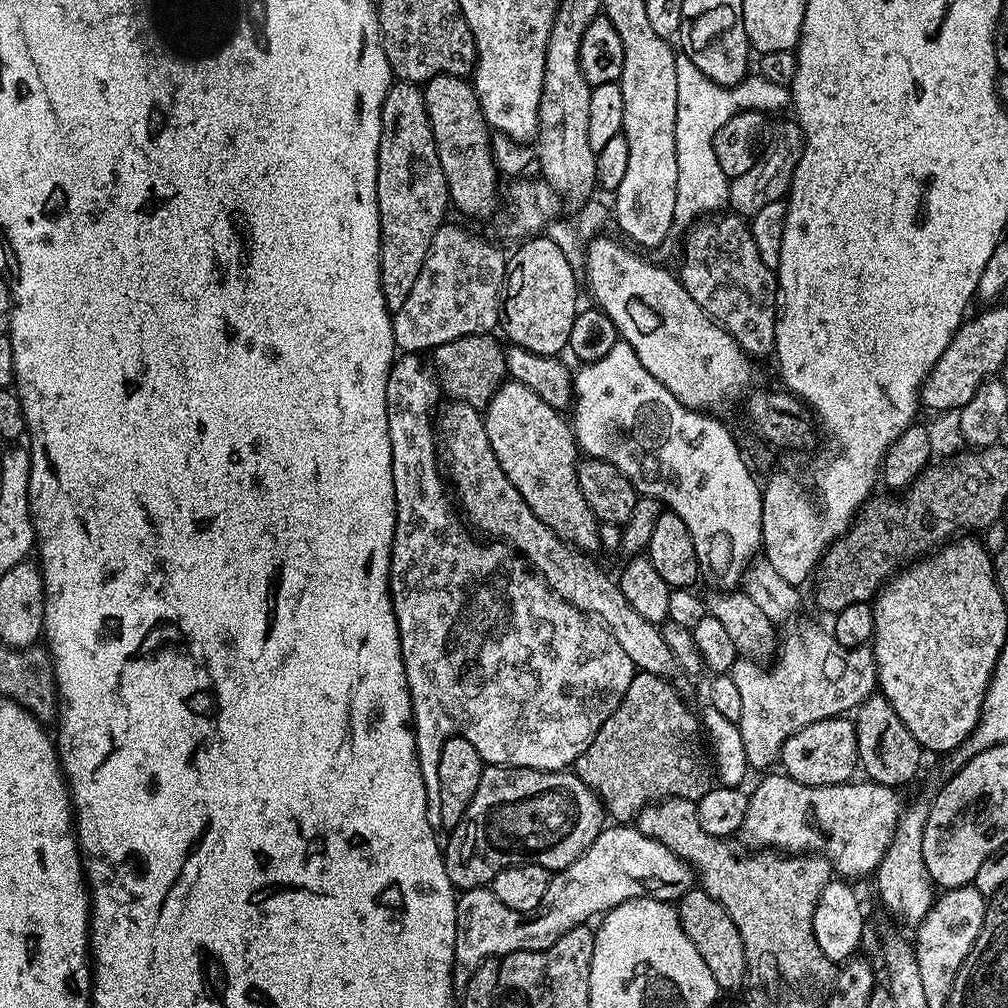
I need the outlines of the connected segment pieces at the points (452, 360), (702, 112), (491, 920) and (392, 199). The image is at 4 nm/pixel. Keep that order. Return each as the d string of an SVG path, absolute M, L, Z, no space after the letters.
M495 335L463 336L454 338L454 342L439 344L431 349L430 368L440 379L440 384L449 392L452 400L465 400L470 406L484 410L501 384L508 376L505 345L495 340Z
M683 54L677 55L678 66L678 114L676 115L676 157L678 158L678 198L674 198L674 218L676 224L682 226L691 225L693 222L711 217L721 211L720 207L728 204L728 185L730 177L722 170L722 166L716 164L714 158L714 134L730 118L734 118L740 112L759 110L765 114L780 112L787 109L790 104L789 89L770 82L765 76L749 74L742 82L738 82L733 88L725 88L715 84L690 58Z
M620 822L615 826L605 827L604 831L594 838L594 842L570 866L559 869L553 875L550 886L546 886L546 894L542 902L532 912L519 912L510 910L510 906L498 899L498 894L492 892L491 887L469 888L459 893L456 901L456 937L454 938L454 966L452 967L453 989L463 990L466 982L470 982L470 974L478 970L483 960L495 960L509 956L512 952L537 952L546 950L558 942L570 930L579 928L589 923L591 916L599 917L609 912L627 900L639 896L653 896L656 900L669 902L679 901L681 896L694 887L694 873L692 867L678 854L674 854L662 842L654 838L646 838L634 826Z
M396 80L388 88L382 102L382 134L378 150L378 214L380 215L380 285L382 298L388 311L402 310L422 266L426 262L426 250L440 225L445 223L444 211L450 208L446 174L438 162L438 150L434 146L434 134L430 130L430 118L426 114L423 91L406 80Z

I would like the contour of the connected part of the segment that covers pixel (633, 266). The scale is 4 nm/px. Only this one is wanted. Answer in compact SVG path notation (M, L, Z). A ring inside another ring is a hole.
M605 234L597 235L588 244L588 288L592 291L595 307L598 307L614 322L620 331L620 339L634 346L634 354L638 354L638 362L682 402L682 406L697 410L716 410L731 400L745 395L753 387L753 357L746 355L734 342L731 334L720 327L704 313L702 306L690 298L690 294L682 286L679 275L675 271L667 272L648 260L639 256L639 251L631 252L627 243L619 244Z

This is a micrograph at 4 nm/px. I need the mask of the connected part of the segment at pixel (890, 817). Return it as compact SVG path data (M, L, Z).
M779 774L780 776L768 776L756 789L751 789L748 797L748 809L746 810L746 818L742 822L738 836L744 839L743 847L748 850L775 850L781 854L815 854L825 856L832 863L835 875L840 878L852 878L848 876L868 876L871 877L876 871L876 867L882 862L882 858L886 854L886 850L892 845L892 837L896 834L896 826L900 823L902 815L902 803L900 804L900 792L894 788L887 788L881 784L871 782L863 782L864 784L854 784L855 782L847 782L836 785L812 786L803 784L792 779L787 774Z

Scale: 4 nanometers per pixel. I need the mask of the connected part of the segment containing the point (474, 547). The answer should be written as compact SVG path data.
M404 354L392 361L392 369L388 375L388 385L386 386L386 406L388 407L388 429L390 430L390 446L392 447L392 477L394 478L394 498L396 499L396 529L394 530L394 538L392 539L392 561L390 562L390 570L388 571L388 592L392 596L392 609L394 610L394 618L398 622L398 634L400 635L400 645L402 646L402 662L406 666L406 682L408 689L412 695L412 726L416 734L416 753L418 754L418 766L422 770L422 782L426 784L426 810L428 811L428 821L436 826L440 823L440 811L438 810L438 758L442 754L442 746L452 736L461 736L466 738L466 742L470 742L470 746L474 746L474 750L478 750L478 754L484 759L485 765L488 766L507 766L509 768L529 768L530 770L542 770L543 772L563 772L571 769L575 765L577 758L582 754L582 750L586 750L586 746L594 738L594 734L598 734L598 730L602 726L602 722L606 722L606 718L610 718L610 714L614 714L614 710L618 710L618 706L622 702L622 698L626 694L626 686L630 686L634 675L634 665L630 662L626 650L622 650L622 646L618 646L618 642L614 642L614 638L608 629L600 623L599 620L578 611L570 602L566 602L560 595L554 591L544 577L531 571L523 556L516 551L510 544L503 542L488 542L492 544L479 544L475 540L477 537L466 527L465 521L458 515L457 509L454 507L453 501L450 499L449 489L446 487L445 477L442 475L441 465L438 463L438 453L436 451L436 438L434 435L433 417L424 416L424 375L429 375L430 368L427 363L424 364L419 355Z

